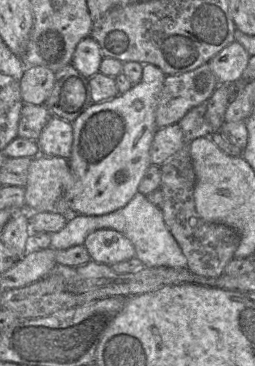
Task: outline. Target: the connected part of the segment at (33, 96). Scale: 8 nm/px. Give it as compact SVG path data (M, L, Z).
M44 66L25 67L19 81L25 104L44 105L55 82L55 72Z

